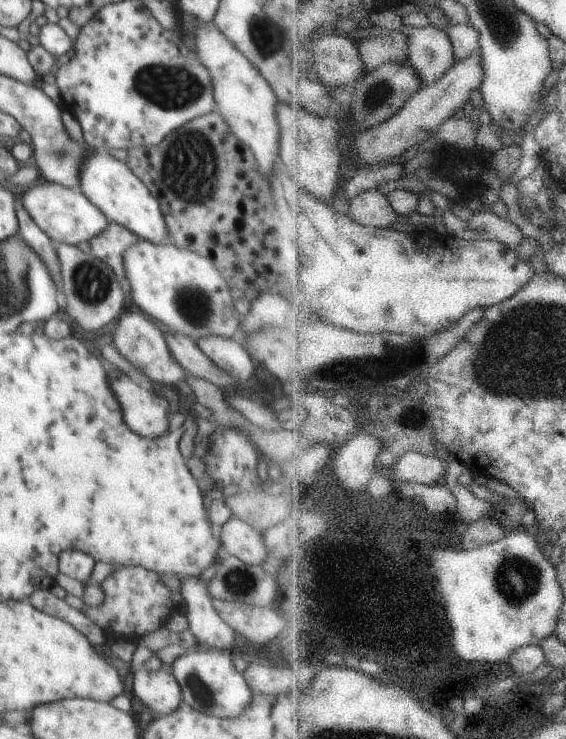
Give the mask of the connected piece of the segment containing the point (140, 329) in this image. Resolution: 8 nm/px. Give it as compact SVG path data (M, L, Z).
M128 308L128 312L119 318L112 329L112 338L118 346L118 350L122 352L122 356L126 356L132 364L136 364L148 378L152 378L156 382L172 384L172 388L175 390L183 385L182 381L186 373L176 360L172 360L172 354L166 346L164 330L155 320L148 318L146 314L142 314L138 309L132 312L132 309Z

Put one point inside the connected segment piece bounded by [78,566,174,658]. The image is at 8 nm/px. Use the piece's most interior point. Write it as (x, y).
(136, 603)

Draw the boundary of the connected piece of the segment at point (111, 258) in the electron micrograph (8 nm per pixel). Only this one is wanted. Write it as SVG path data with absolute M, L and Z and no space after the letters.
M110 221L106 230L100 236L88 240L88 244L90 253L110 266L115 272L115 276L123 282L126 277L124 252L138 240L139 238L126 227Z

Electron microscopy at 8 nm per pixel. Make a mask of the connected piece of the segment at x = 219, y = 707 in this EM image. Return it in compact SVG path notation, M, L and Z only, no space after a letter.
M200 645L188 649L188 652L176 659L172 664L172 675L182 690L183 703L217 718L237 718L248 707L253 695L233 661L228 651Z

